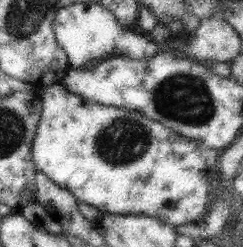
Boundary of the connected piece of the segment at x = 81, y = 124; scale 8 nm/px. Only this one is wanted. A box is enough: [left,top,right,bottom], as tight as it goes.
[31,82,221,227]

